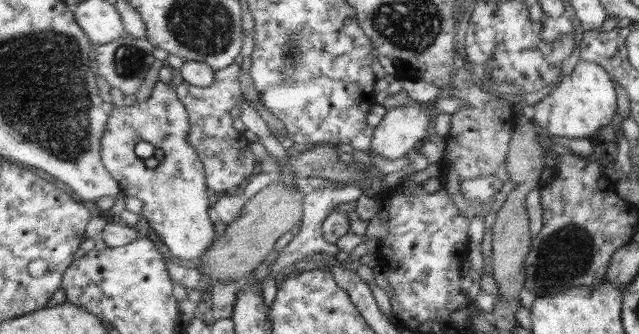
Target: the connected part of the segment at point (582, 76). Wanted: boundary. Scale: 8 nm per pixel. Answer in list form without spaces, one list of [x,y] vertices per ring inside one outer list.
[[[577,60],[573,72],[563,79],[540,101],[533,104],[533,122],[545,128],[549,135],[561,138],[591,138],[597,130],[611,124],[617,100],[613,82],[607,72],[591,62]]]

